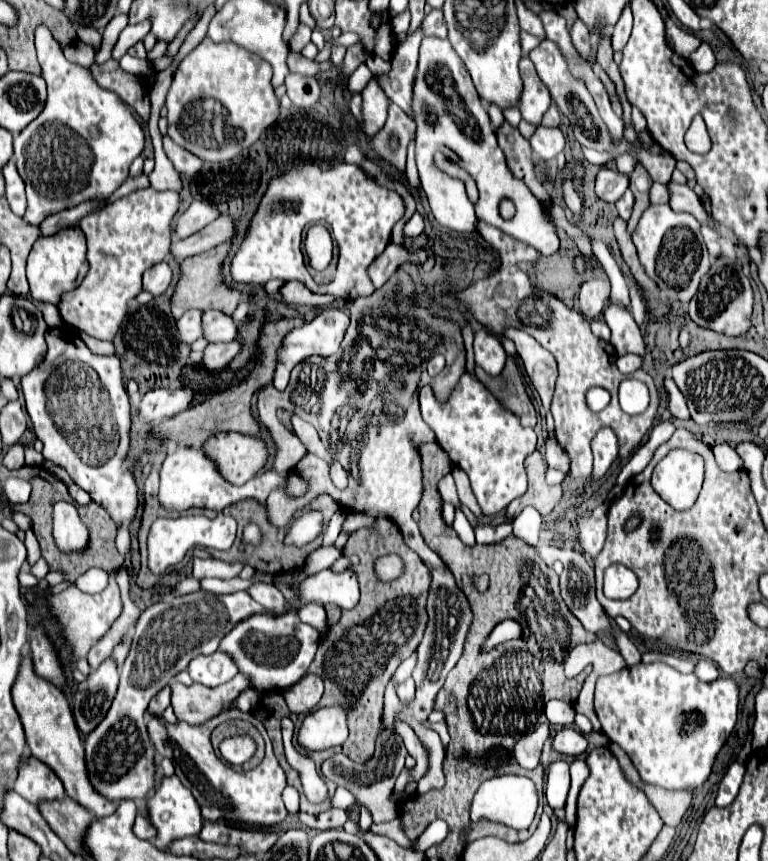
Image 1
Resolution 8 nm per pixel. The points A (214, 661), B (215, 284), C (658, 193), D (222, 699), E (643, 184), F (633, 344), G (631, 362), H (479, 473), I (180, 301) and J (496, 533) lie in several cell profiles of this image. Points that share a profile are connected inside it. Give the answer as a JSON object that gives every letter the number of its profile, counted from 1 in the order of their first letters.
{"A":1,"B":2,"C":3,"D":4,"E":5,"F":6,"G":7,"H":8,"I":2,"J":9}

